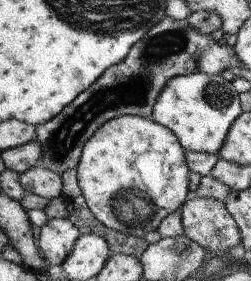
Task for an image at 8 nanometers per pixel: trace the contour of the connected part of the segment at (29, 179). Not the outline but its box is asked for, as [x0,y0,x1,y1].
[18,165,62,199]

